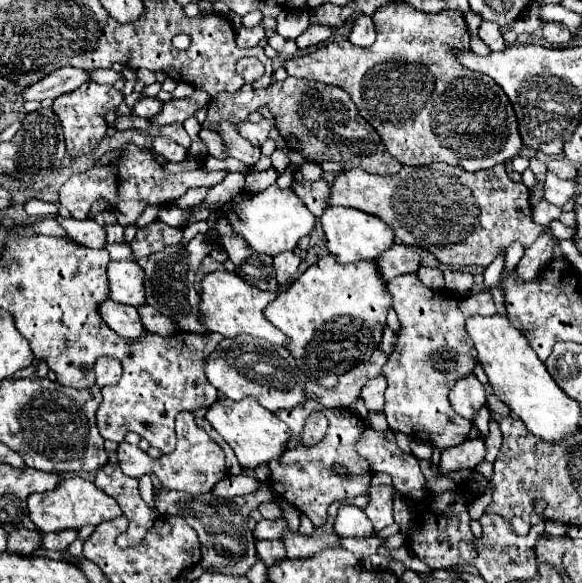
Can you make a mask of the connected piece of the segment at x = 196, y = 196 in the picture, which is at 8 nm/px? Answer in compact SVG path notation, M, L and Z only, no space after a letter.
M195 187L195 189L189 189L183 197L177 199L177 205L179 207L191 207L191 205L201 203L205 199L205 195L207 195L207 189L211 189L211 187Z

